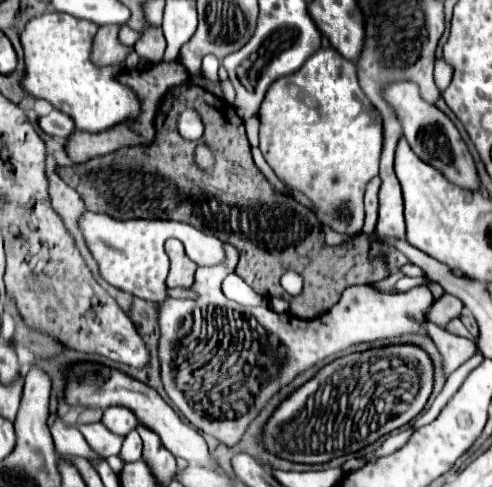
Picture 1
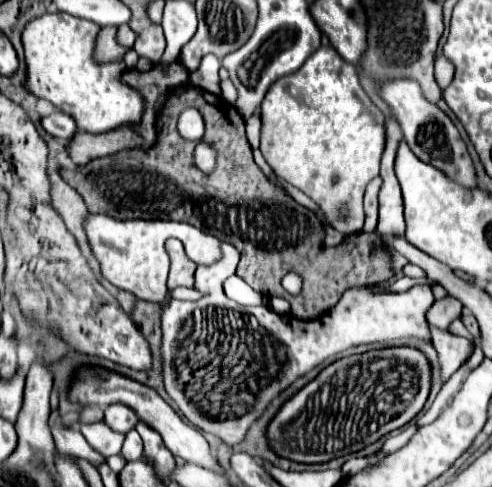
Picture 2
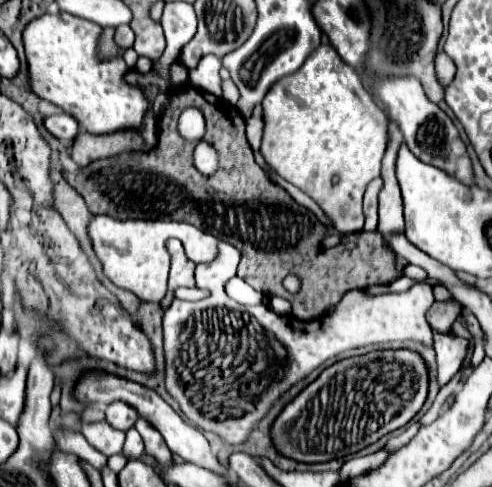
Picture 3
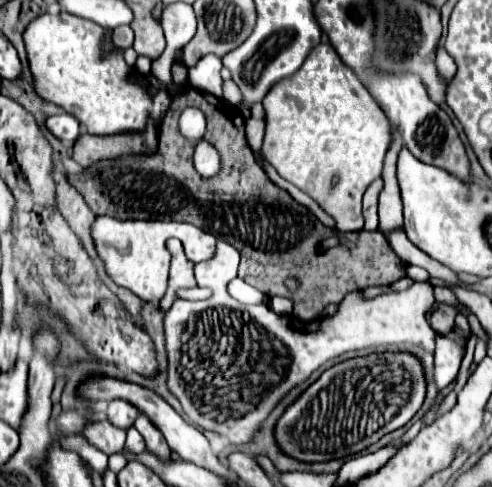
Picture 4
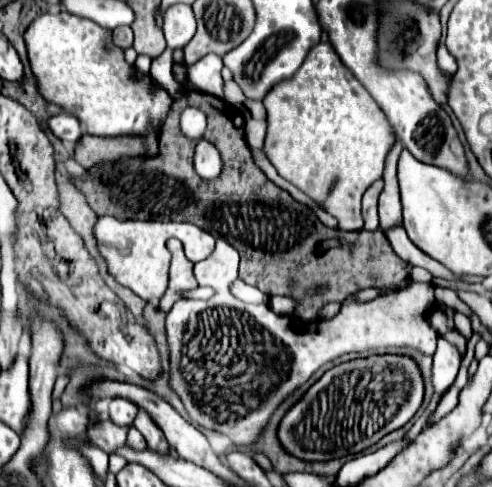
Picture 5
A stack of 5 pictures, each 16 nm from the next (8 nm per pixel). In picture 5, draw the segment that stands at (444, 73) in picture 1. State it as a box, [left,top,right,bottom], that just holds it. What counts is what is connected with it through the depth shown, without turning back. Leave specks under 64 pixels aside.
[438,42,456,76]

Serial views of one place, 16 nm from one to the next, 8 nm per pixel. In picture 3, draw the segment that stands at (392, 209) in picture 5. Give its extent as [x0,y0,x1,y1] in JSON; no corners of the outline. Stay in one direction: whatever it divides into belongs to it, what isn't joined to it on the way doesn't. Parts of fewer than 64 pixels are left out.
[378,124,404,236]

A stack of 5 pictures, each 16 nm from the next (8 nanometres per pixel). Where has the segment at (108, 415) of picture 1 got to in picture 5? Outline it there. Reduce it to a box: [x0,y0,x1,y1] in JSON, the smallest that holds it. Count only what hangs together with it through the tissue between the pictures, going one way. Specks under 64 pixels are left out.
[110,398,138,424]

